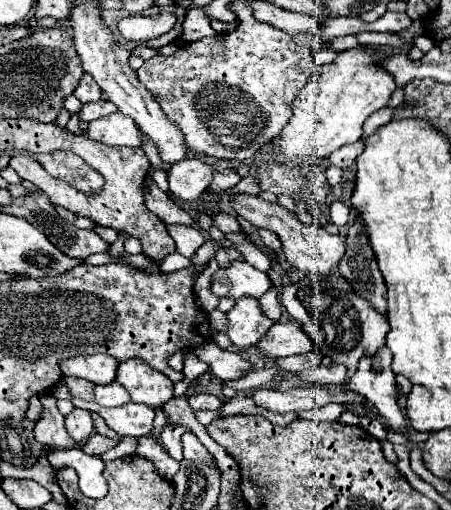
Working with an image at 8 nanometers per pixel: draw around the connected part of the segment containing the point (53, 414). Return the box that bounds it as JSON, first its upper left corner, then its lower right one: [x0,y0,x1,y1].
[33,395,75,449]

